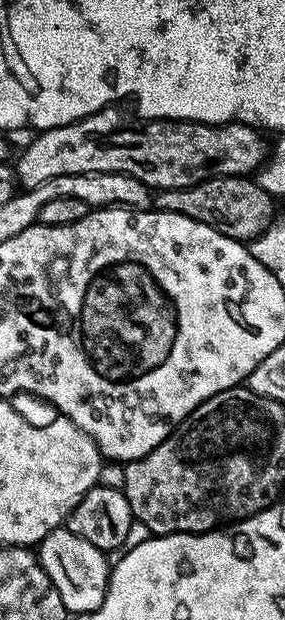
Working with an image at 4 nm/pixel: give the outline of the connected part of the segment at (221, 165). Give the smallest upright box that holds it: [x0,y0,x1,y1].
[16,107,268,190]

